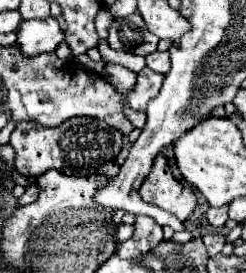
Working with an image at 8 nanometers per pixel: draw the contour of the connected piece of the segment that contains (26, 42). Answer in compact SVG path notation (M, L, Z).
M54 17L22 21L18 27L18 47L24 57L36 57L40 53L54 51L64 41L64 33Z

